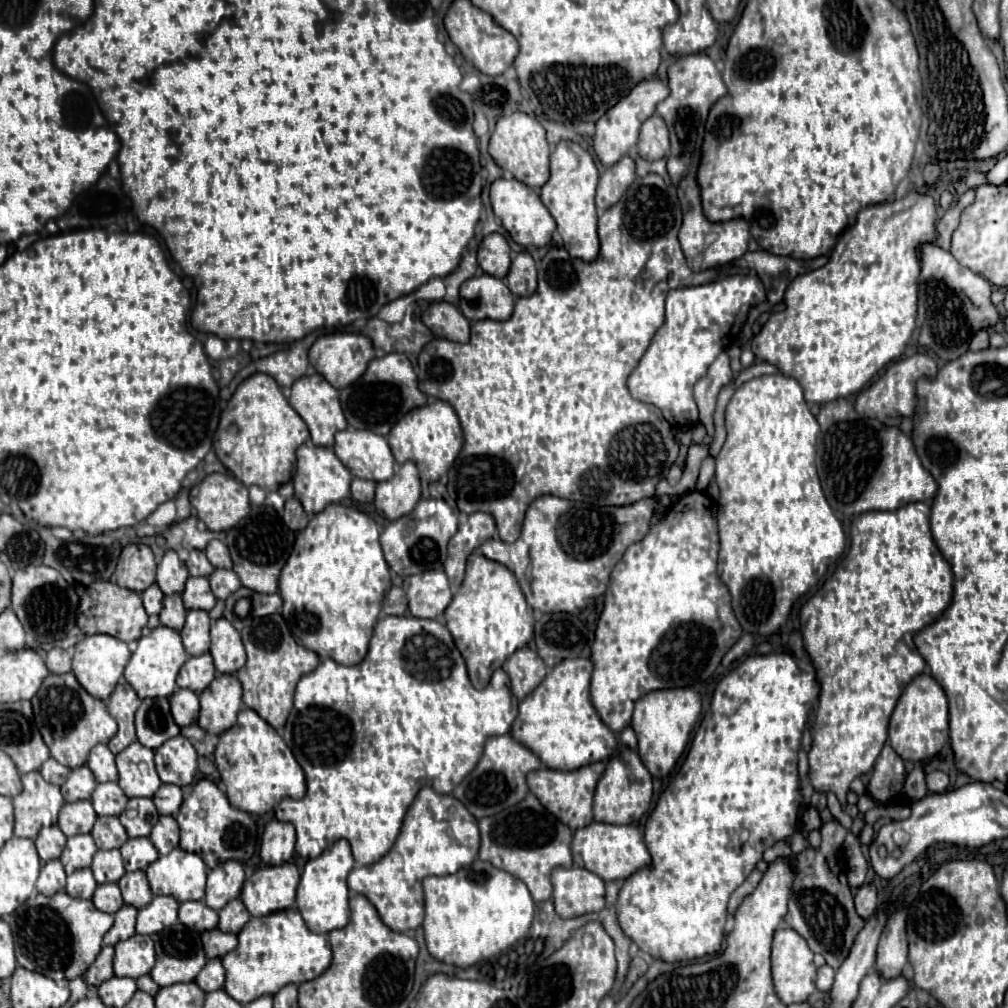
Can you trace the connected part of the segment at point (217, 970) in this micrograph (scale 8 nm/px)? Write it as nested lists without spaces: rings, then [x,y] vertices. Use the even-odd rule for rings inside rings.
[[[210,959],[204,965],[204,969],[196,977],[196,985],[206,993],[222,989],[222,985],[224,985],[224,967],[222,967],[220,959]]]

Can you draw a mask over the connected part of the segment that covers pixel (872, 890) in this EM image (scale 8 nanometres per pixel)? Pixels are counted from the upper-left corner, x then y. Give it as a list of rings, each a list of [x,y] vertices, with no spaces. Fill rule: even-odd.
[[[862,885],[858,889],[858,893],[854,895],[854,901],[856,901],[856,911],[862,919],[870,919],[872,913],[876,911],[878,907],[878,891],[874,885]]]

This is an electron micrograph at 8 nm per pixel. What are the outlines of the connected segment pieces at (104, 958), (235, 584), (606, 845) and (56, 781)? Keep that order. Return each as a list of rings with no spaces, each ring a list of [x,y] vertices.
[[[104,945],[100,955],[96,957],[96,961],[88,967],[88,971],[84,973],[84,981],[88,985],[94,985],[98,987],[100,983],[108,981],[110,977],[114,977],[114,971],[112,971],[112,957],[114,957],[114,949],[110,945]]]
[[[216,569],[210,575],[210,585],[212,585],[212,593],[216,595],[216,599],[226,599],[240,587],[240,579],[232,569]]]
[[[590,823],[588,827],[576,829],[572,839],[572,857],[578,867],[584,867],[604,881],[626,879],[634,871],[650,863],[650,853],[644,845],[643,836],[635,824],[610,825],[610,823]]]
[[[48,759],[48,761],[42,765],[42,777],[44,777],[48,783],[52,783],[52,785],[62,785],[62,783],[66,781],[68,773],[70,773],[70,769],[64,767],[64,765],[60,765],[56,759]]]

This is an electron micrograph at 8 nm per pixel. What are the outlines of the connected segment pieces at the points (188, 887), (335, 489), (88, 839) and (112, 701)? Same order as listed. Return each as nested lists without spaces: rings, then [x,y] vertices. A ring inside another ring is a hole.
[[[174,849],[150,863],[146,877],[154,895],[170,895],[178,903],[204,897],[206,865],[196,853]]]
[[[304,443],[296,451],[296,473],[294,473],[294,497],[302,503],[308,515],[316,515],[324,511],[326,505],[338,503],[350,495],[350,471],[342,465],[342,461],[332,453],[332,447],[316,447]]]
[[[74,835],[68,839],[68,843],[60,855],[60,861],[62,861],[66,873],[70,875],[78,869],[90,867],[94,853],[96,853],[96,845],[94,845],[92,835]]]
[[[120,679],[114,693],[106,701],[106,705],[110,709],[110,715],[118,721],[118,733],[108,743],[110,751],[114,755],[118,755],[120,751],[124,751],[124,747],[128,747],[130,743],[136,741],[134,713],[140,707],[140,697],[136,695],[136,691],[124,679]]]

